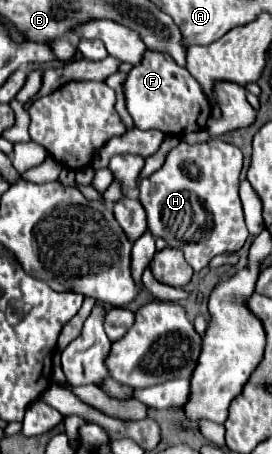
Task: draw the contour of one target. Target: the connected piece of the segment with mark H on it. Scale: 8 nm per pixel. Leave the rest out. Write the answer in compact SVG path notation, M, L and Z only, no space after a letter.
M220 138L198 144L180 142L170 150L164 166L138 184L140 204L148 216L148 230L154 238L166 240L170 248L182 250L194 272L206 268L212 256L240 250L248 238L238 196L240 170L242 152L234 144Z

